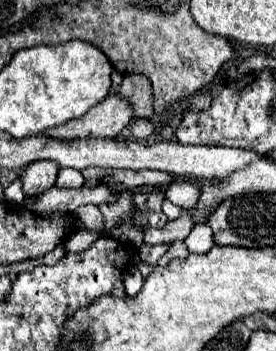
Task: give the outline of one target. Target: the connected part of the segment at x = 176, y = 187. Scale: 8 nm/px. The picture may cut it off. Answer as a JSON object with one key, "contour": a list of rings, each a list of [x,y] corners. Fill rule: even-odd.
{"contour":[[[173,182],[165,192],[167,200],[179,208],[195,206],[199,200],[199,194],[201,194],[201,190],[191,182]]]}

